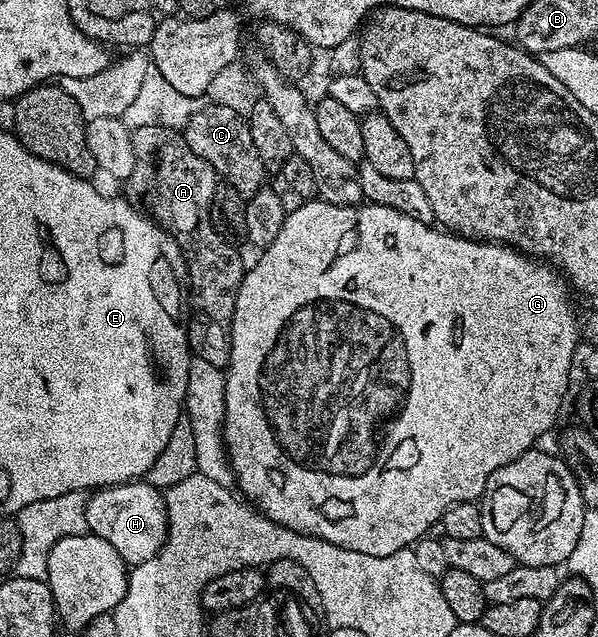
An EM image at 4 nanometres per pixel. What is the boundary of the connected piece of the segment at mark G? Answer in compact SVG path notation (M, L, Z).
M307 199L297 211L287 214L285 223L281 227L277 239L269 243L267 249L258 254L255 266L248 268L243 275L243 281L237 291L237 303L233 311L231 324L231 350L229 363L225 370L225 419L223 420L223 446L227 449L227 458L231 470L235 472L235 485L238 492L260 513L273 519L273 523L281 523L281 527L289 527L298 533L313 535L333 543L337 547L345 547L349 551L359 551L364 555L385 556L414 546L420 537L428 536L431 529L442 522L445 511L453 503L462 501L478 502L485 491L485 483L493 471L505 467L522 453L534 449L540 444L539 440L550 431L563 409L563 400L567 397L567 384L571 381L571 369L575 359L575 349L581 344L581 325L575 321L575 309L567 298L569 285L566 280L550 264L539 259L532 259L506 245L472 239L467 235L456 235L451 231L444 231L434 224L418 221L393 207L381 207L370 203L358 205L331 205L328 201Z

